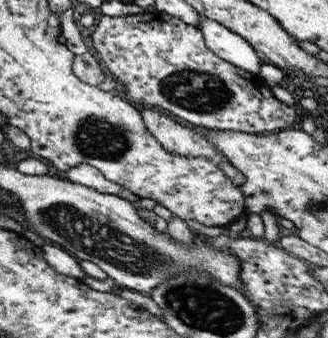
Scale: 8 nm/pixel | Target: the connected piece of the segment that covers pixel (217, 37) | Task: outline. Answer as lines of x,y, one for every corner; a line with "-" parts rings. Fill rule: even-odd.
201,16
198,21
200,34
203,36
205,46
214,55
231,63
234,67
258,74
260,67
259,55
238,35
221,27
220,23

